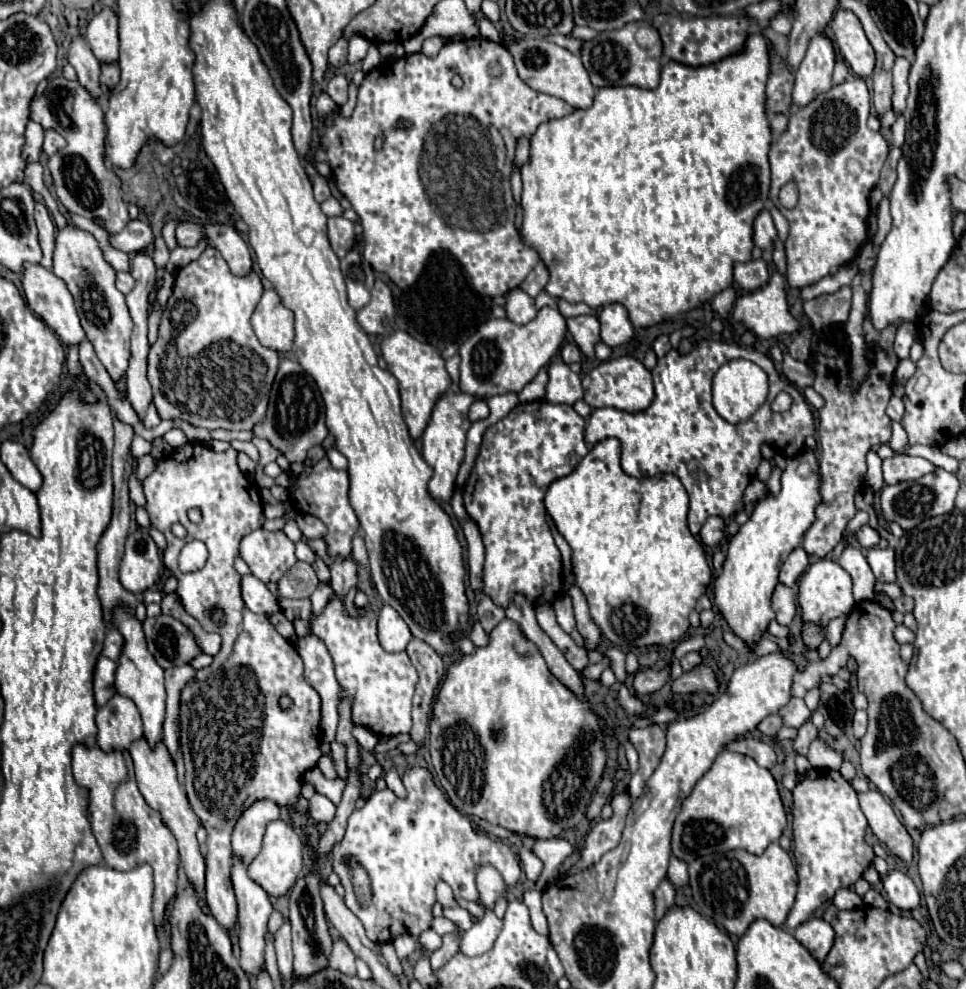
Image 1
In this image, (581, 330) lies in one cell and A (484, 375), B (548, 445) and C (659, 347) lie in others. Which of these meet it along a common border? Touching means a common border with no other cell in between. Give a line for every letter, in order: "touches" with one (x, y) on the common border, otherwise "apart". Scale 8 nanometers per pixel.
A: touches (565, 324)
B: apart
C: apart

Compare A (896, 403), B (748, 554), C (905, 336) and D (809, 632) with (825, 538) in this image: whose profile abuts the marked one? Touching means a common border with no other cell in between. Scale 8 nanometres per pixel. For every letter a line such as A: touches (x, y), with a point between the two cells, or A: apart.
A: touches (886, 408)
B: touches (821, 498)
C: touches (892, 345)
D: apart

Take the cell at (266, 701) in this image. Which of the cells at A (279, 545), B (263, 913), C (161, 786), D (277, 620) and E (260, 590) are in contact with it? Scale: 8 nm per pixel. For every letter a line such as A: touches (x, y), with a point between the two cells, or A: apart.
A: touches (243, 536)
B: touches (233, 891)
C: touches (190, 804)
D: touches (277, 631)
E: touches (245, 603)

